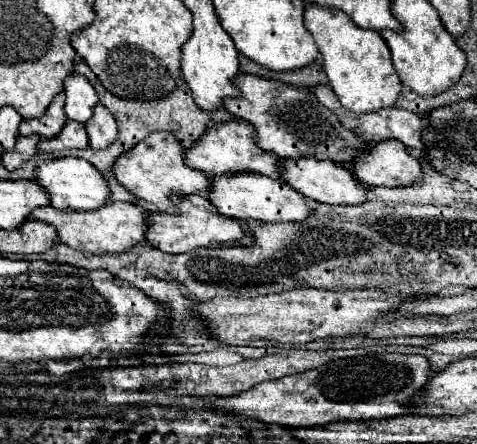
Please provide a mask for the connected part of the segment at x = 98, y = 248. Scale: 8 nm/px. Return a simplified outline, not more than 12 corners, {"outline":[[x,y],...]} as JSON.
{"outline":[[116,201],[96,211],[38,207],[82,253],[144,243],[150,211]]}

